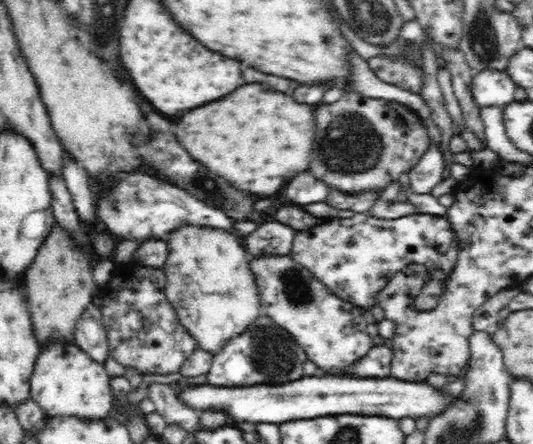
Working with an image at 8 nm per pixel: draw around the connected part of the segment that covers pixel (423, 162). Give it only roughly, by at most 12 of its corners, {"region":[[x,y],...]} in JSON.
{"region":[[431,142],[409,170],[410,188],[430,193],[442,182],[444,152]]}

